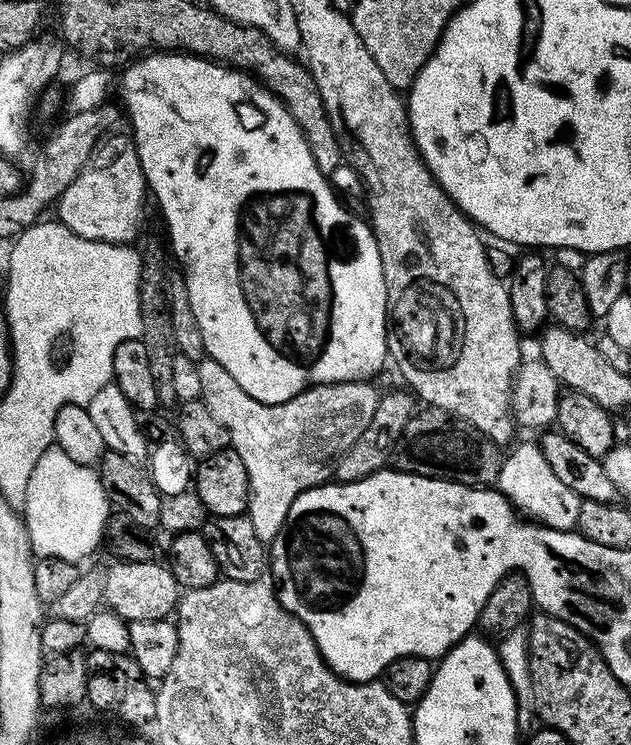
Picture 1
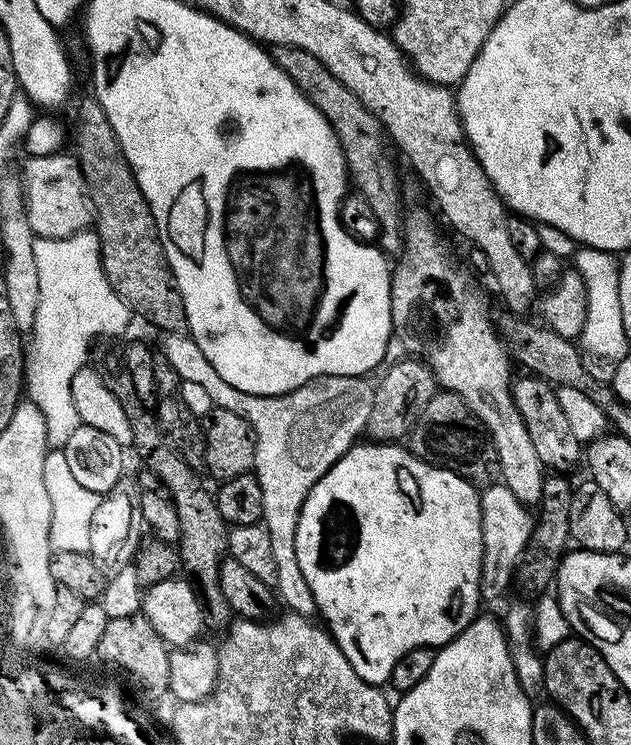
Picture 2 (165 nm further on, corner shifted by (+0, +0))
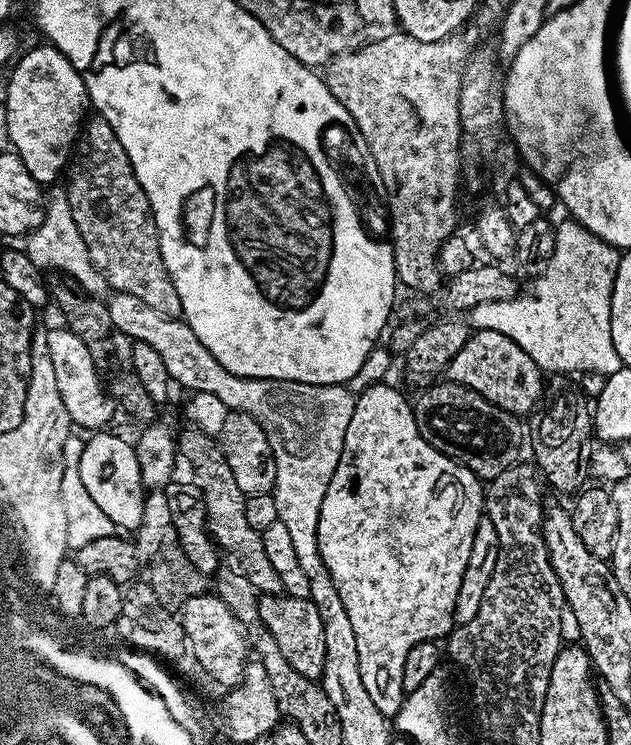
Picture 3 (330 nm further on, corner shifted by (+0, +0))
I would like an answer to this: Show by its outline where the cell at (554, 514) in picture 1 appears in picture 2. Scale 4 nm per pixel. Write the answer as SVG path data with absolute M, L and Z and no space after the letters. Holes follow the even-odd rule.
M503 482L489 484L480 492L480 521L484 547L480 570L481 601L498 599L503 594L504 587L513 579L514 569L533 539L531 536L532 528L534 532L534 516L528 512L531 511L521 504Z

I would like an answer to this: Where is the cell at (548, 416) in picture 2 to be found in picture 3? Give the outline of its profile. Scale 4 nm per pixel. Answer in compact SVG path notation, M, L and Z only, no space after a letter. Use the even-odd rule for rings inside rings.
M476 330L467 342L452 356L446 376L451 383L462 384L489 400L495 408L501 408L517 418L527 417L537 411L544 392L545 373L524 350L498 330Z

